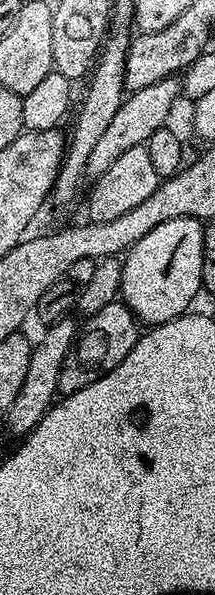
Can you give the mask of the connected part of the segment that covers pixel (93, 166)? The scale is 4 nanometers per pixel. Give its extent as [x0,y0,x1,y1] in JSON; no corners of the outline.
[86,76,181,178]

